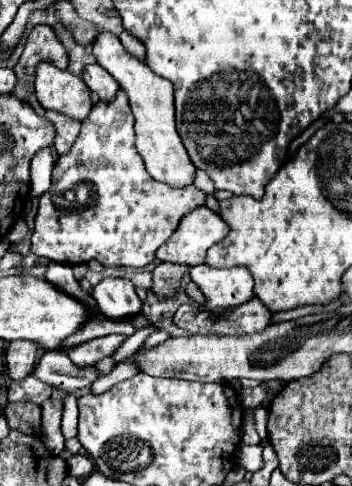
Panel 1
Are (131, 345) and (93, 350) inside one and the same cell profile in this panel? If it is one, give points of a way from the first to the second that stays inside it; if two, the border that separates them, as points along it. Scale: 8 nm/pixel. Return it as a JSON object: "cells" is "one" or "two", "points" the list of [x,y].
{"cells":"two","points":[[112,356],[113,353],[125,341],[125,338]]}

